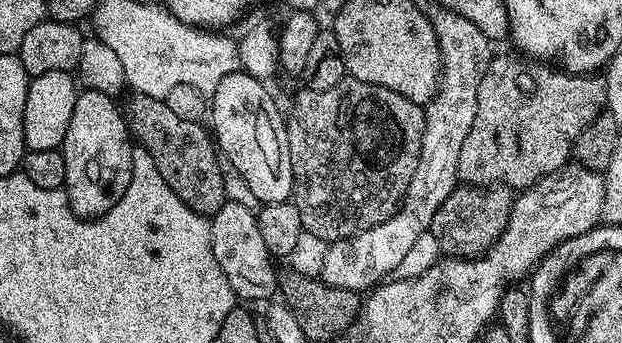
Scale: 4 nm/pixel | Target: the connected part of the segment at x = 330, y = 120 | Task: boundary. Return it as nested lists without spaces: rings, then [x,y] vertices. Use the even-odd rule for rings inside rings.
[[[345,77],[334,88],[326,88],[326,92],[318,92],[307,88],[292,98],[292,111],[286,114],[286,129],[288,132],[288,151],[290,152],[290,168],[292,169],[292,198],[298,212],[302,216],[304,229],[314,232],[314,236],[322,236],[322,240],[329,244],[348,238],[360,230],[368,229],[372,225],[382,224],[390,220],[399,209],[401,202],[407,196],[407,188],[414,177],[414,168],[418,168],[418,160],[422,152],[422,132],[424,131],[425,107],[414,100],[406,100],[398,92],[390,92],[390,88],[382,88],[378,84],[366,84],[357,78]]]

